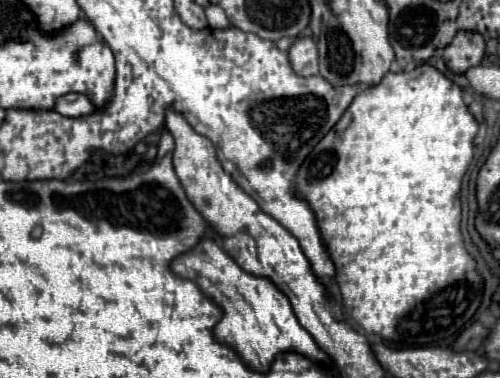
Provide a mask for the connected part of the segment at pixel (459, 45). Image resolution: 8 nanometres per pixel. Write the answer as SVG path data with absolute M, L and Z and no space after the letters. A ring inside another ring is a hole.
M459 32L453 42L445 48L443 54L447 68L455 74L467 72L471 66L477 66L483 58L483 44L473 44L469 32Z

